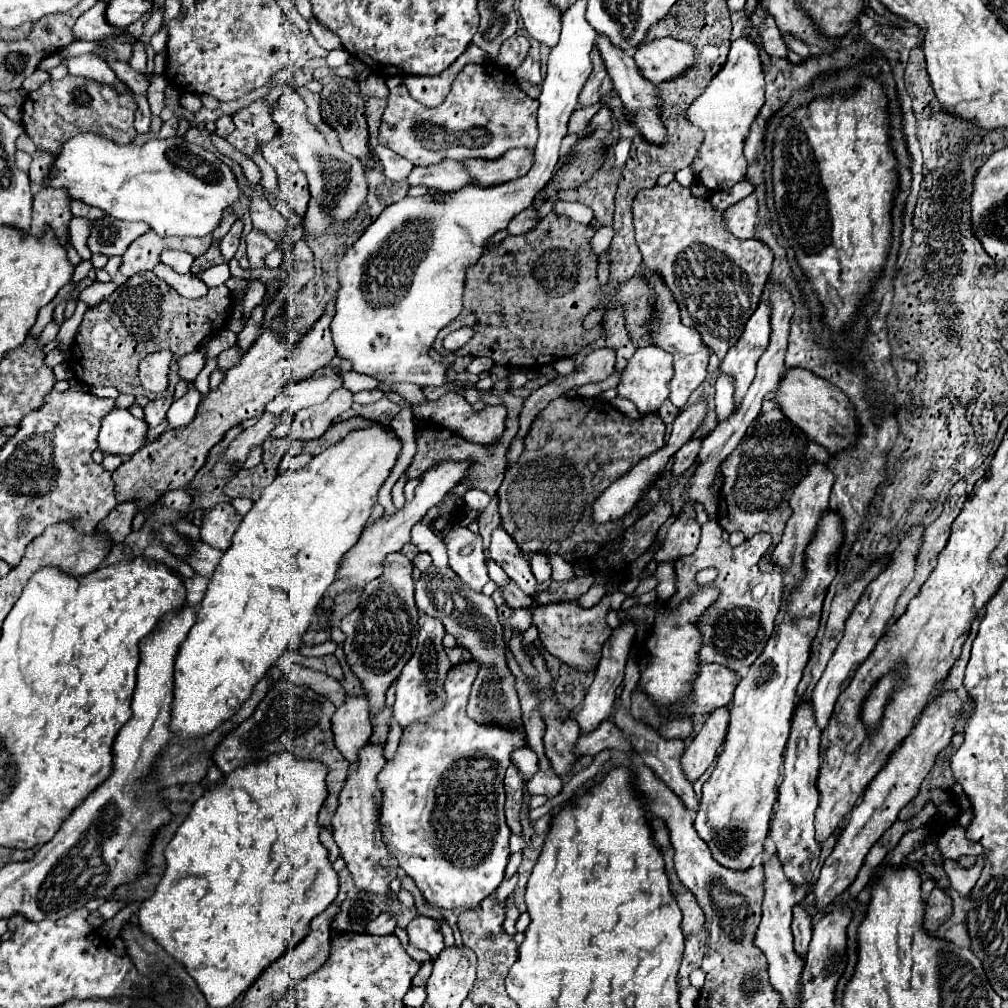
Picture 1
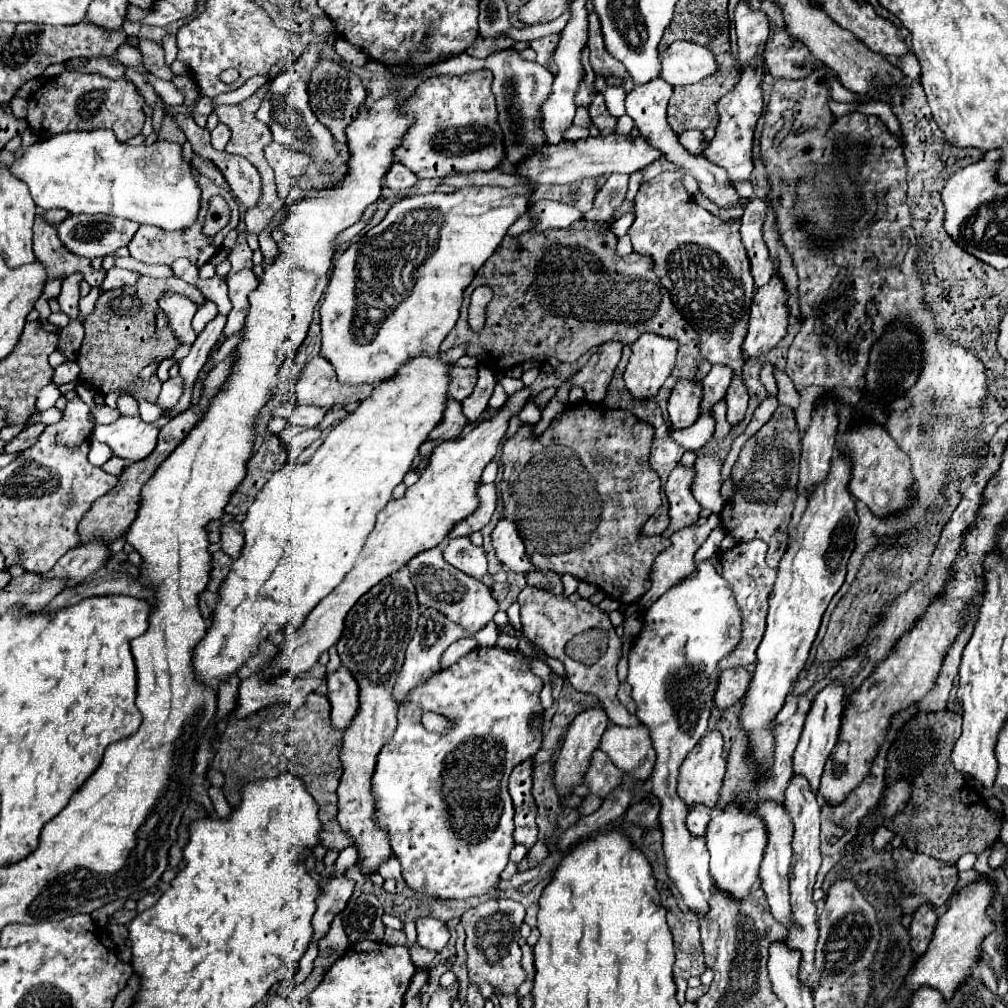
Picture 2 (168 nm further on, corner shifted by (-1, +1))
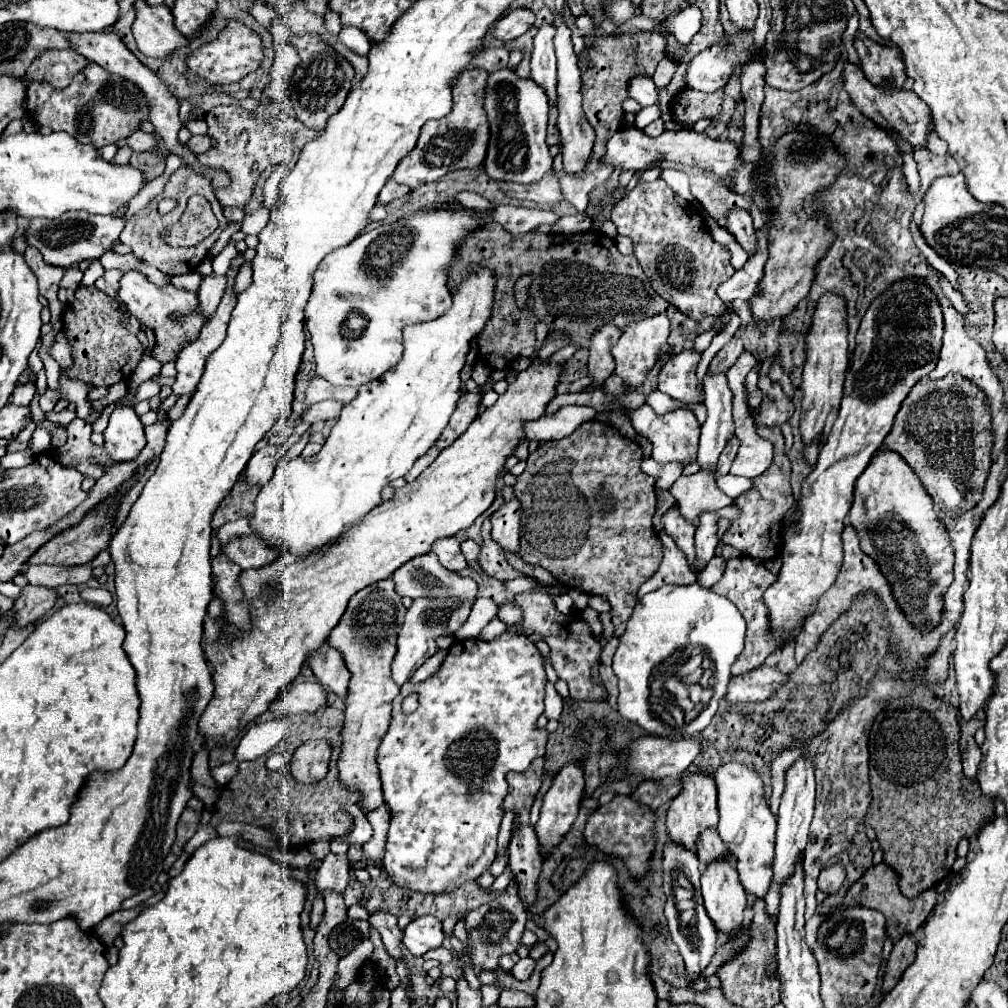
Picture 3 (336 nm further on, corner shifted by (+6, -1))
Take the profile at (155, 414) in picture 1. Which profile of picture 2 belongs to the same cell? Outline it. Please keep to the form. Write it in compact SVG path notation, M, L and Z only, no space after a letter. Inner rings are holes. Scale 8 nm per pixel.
M181 376L169 378L161 388L157 404L161 404L163 408L173 408L177 404L177 400L181 398L181 394L183 394L183 378Z

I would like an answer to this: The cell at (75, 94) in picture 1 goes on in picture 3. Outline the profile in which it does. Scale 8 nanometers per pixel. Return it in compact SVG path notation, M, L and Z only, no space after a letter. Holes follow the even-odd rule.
M90 64L86 70L78 72L72 84L64 90L52 88L44 82L30 84L26 110L28 116L40 126L48 126L52 130L64 130L72 134L78 142L94 144L98 148L128 138L132 132L138 130L138 124L148 118L148 106L144 94L132 82L106 72L98 64Z

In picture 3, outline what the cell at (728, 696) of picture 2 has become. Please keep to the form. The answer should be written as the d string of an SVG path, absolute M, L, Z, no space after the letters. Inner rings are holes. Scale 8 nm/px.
M760 666L746 674L732 676L724 700L732 702L732 704L766 700L784 682L786 682L786 676L776 666L764 666L764 668Z

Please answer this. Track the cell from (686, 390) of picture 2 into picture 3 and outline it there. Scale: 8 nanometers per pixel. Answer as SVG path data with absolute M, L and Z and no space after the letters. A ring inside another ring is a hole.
M645 403L636 410L628 410L628 416L632 420L636 432L640 432L642 436L646 436L654 450L652 450L652 458L656 462L682 462L688 464L696 458L698 452L698 436L700 436L700 422L696 420L694 412L690 408L676 408L674 412L668 412L664 416L658 416L653 413L653 409Z

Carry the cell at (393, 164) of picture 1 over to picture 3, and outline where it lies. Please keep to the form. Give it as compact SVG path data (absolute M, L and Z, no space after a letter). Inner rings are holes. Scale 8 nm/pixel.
M392 178L386 182L386 186L382 188L382 192L380 192L380 196L378 196L378 202L380 204L388 204L388 202L392 202L392 200L396 200L396 198L402 198L402 196L406 196L410 192L410 188L406 188L406 184L398 184L398 182L394 182Z

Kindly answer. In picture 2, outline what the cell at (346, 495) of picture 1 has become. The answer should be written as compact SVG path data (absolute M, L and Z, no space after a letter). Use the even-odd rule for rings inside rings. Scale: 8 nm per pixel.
M427 354L409 358L393 378L377 384L371 396L365 398L355 412L331 428L309 462L287 462L261 488L243 522L243 552L233 562L219 592L219 604L209 630L195 648L193 668L197 670L197 678L211 686L221 678L229 678L229 674L239 670L257 652L259 642L267 640L269 634L279 632L291 620L301 624L313 606L341 584L345 574L353 568L367 534L373 530L377 512L393 498L393 488L401 484L403 476L411 470L421 444L443 420L445 404L449 400L449 370L451 362L441 358L431 358ZM279 476L285 478L285 484L277 484Z

